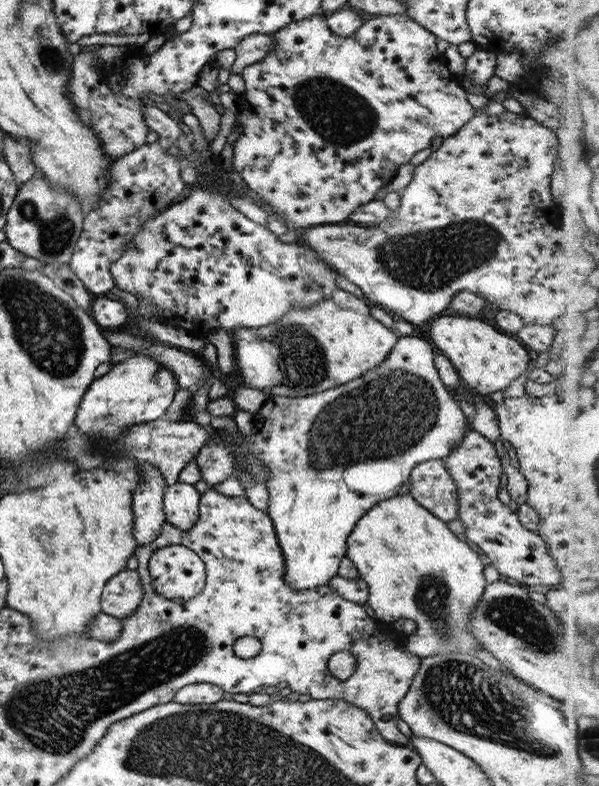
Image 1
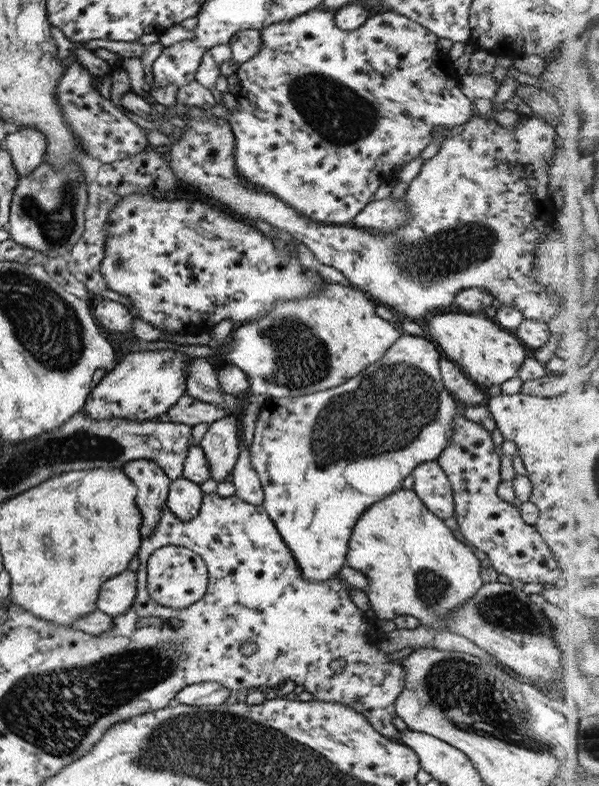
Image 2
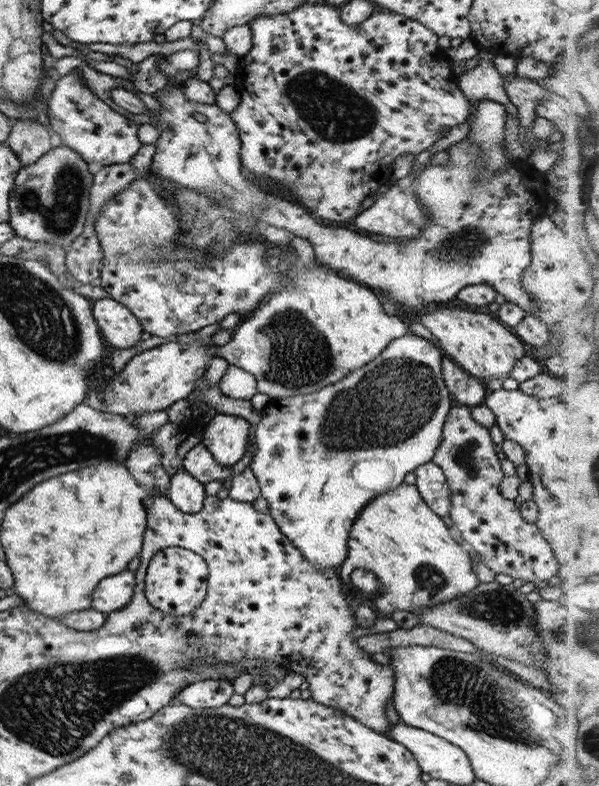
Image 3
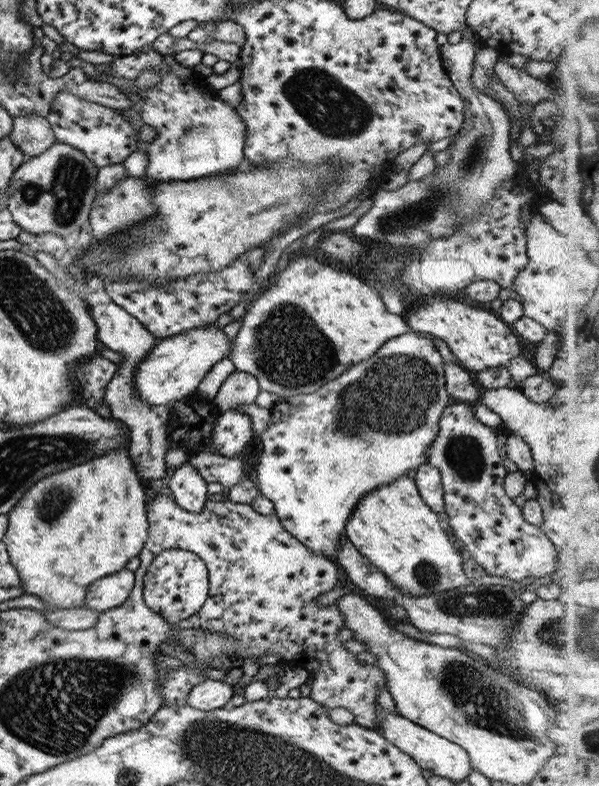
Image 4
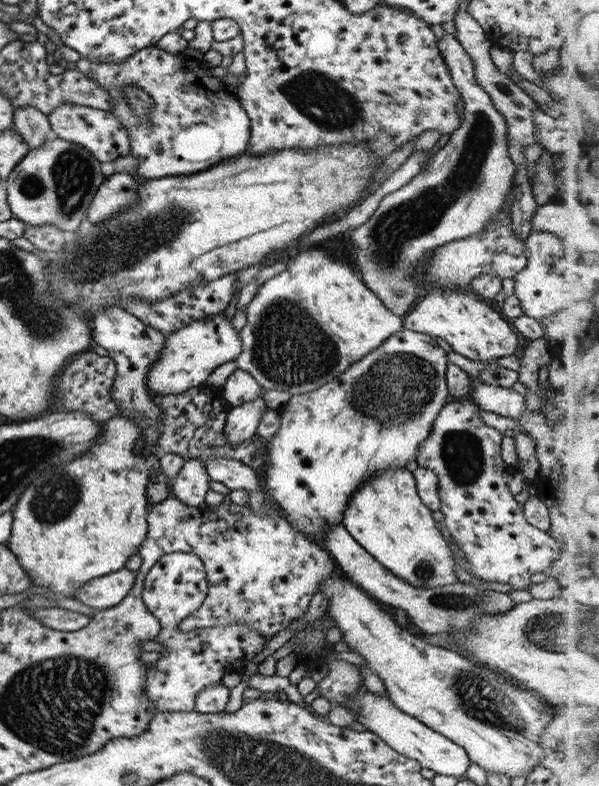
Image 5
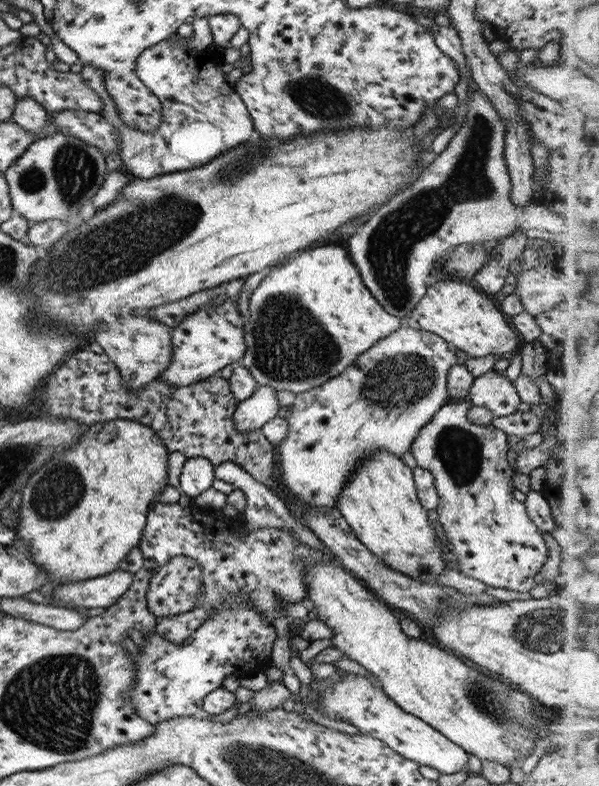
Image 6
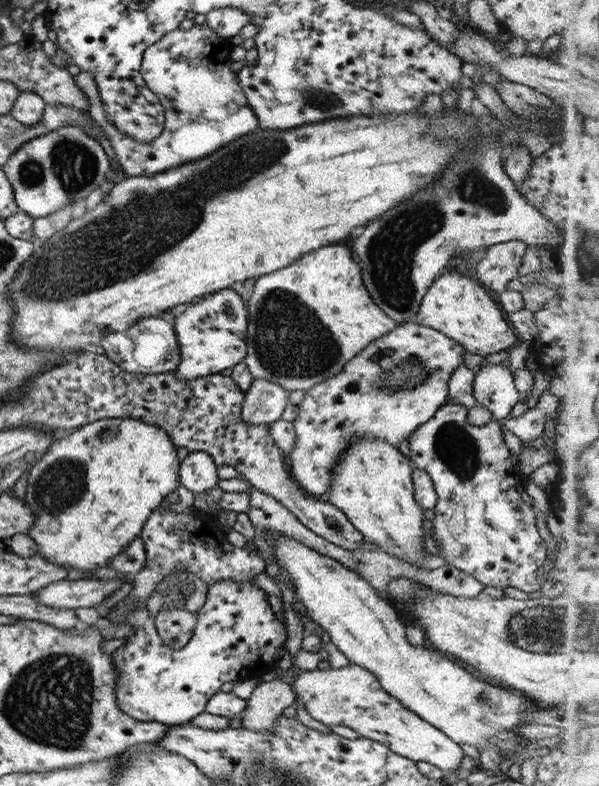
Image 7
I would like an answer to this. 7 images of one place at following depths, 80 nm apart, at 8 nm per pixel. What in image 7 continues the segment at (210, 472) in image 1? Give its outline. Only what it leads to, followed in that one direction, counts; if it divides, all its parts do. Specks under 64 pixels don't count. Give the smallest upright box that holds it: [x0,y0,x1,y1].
[240,380,289,425]

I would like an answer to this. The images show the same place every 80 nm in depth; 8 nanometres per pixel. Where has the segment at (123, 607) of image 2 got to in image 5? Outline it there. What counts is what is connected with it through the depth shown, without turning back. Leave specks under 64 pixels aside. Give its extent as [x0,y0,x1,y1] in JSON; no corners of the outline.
[74,568,134,611]

